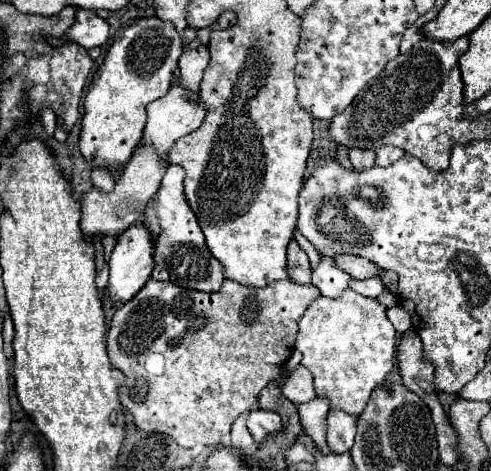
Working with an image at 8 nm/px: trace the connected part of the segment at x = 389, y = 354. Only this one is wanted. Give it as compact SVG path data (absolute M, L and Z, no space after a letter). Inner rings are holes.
M346 290L342 298L324 298L320 296L310 304L306 314L300 318L300 330L296 336L296 350L304 354L302 366L306 366L314 376L314 390L318 398L328 398L330 408L338 408L346 414L360 416L364 412L364 404L368 404L370 394L388 380L394 370L396 360L396 330L386 316L386 306L382 306L374 298L366 298L356 294L354 290Z

